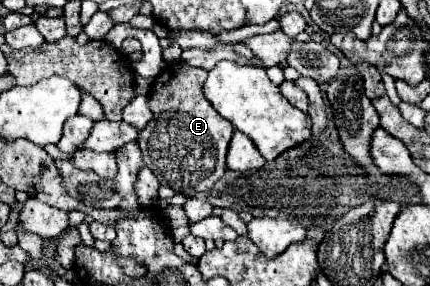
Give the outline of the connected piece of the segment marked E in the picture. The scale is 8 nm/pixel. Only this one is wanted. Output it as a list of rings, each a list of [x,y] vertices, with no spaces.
[[[184,61],[170,63],[152,81],[148,107],[154,119],[140,131],[138,145],[146,167],[156,175],[160,185],[168,185],[176,193],[192,195],[210,189],[226,171],[226,153],[234,127],[220,117],[212,103],[204,97],[202,85],[206,71],[190,67]]]

